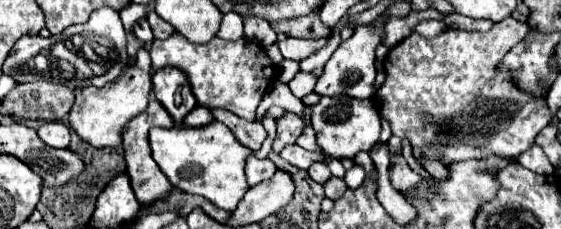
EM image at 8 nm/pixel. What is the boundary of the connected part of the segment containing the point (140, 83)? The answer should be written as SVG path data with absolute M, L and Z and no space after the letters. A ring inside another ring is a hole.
M139 49L137 61L133 67L125 67L117 81L107 83L105 87L97 89L93 85L79 89L75 93L75 105L69 111L69 125L71 129L85 141L91 143L95 149L103 147L119 147L121 145L121 131L141 111L145 111L151 95L151 59L145 49Z

